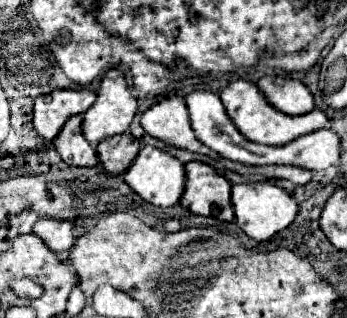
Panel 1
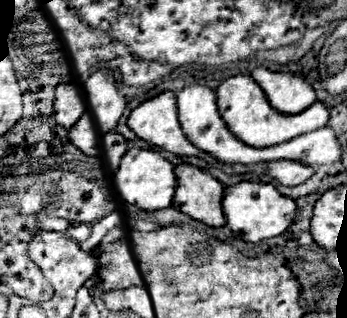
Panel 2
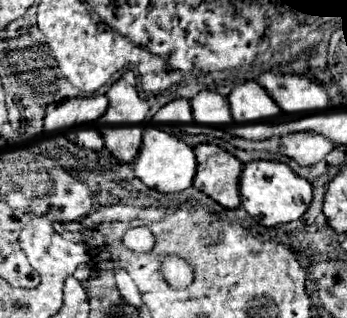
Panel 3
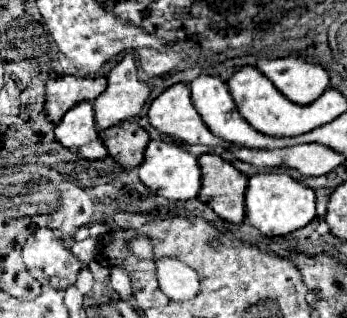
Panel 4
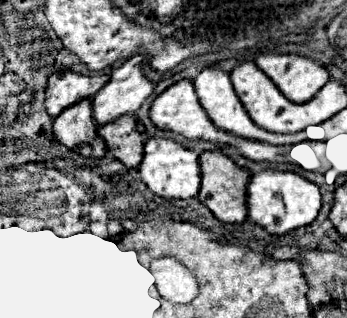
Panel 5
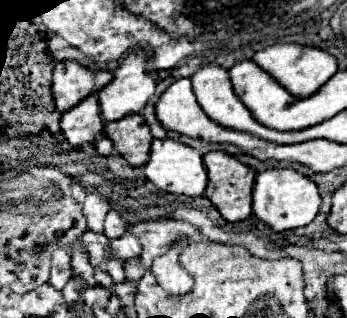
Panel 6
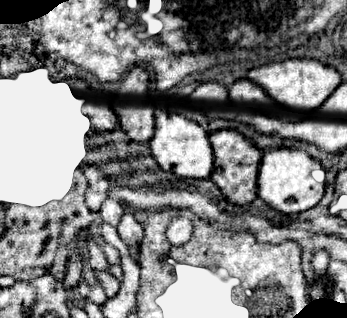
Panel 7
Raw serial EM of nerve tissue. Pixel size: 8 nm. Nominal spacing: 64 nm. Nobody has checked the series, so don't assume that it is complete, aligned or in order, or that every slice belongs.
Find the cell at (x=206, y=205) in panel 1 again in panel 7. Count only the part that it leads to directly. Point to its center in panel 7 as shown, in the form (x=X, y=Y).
(x=237, y=160)

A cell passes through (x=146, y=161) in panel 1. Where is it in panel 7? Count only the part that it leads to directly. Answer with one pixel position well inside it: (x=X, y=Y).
(x=178, y=145)

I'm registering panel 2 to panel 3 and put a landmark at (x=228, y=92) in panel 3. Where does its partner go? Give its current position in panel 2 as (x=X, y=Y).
(x=219, y=82)

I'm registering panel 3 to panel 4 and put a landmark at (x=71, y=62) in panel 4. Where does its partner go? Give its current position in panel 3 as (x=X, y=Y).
(x=74, y=80)

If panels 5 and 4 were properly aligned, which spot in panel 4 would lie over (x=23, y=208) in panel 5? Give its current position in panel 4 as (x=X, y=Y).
(x=19, y=208)

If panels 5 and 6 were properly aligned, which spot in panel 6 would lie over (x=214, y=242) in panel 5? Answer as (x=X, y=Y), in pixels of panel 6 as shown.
(x=216, y=240)

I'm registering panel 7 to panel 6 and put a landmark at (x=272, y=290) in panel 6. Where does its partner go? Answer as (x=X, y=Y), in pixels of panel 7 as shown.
(x=274, y=277)

